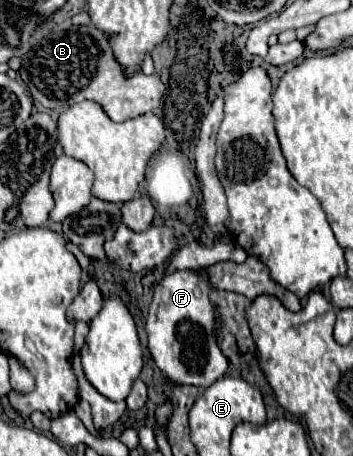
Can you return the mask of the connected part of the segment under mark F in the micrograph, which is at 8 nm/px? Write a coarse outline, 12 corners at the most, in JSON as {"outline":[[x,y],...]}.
{"outline":[[174,271],[146,319],[154,363],[174,383],[210,387],[228,369],[212,283]]}

